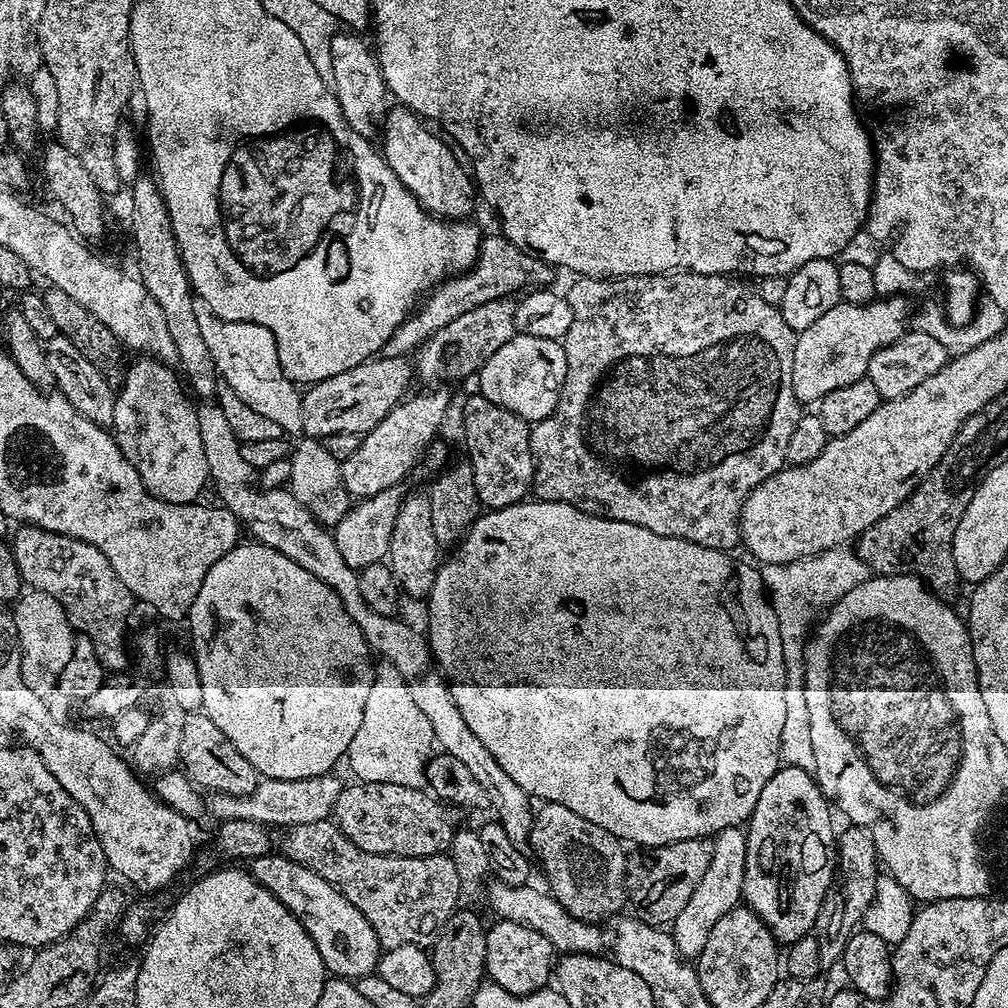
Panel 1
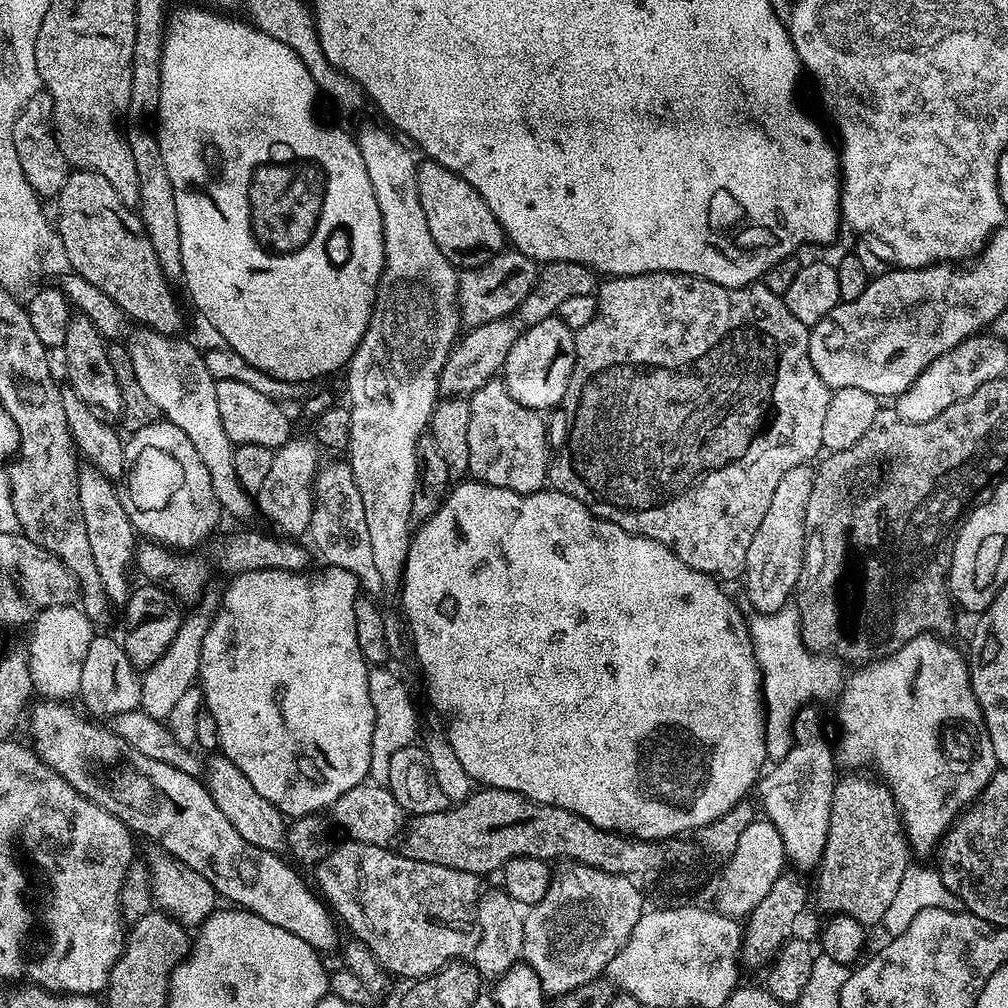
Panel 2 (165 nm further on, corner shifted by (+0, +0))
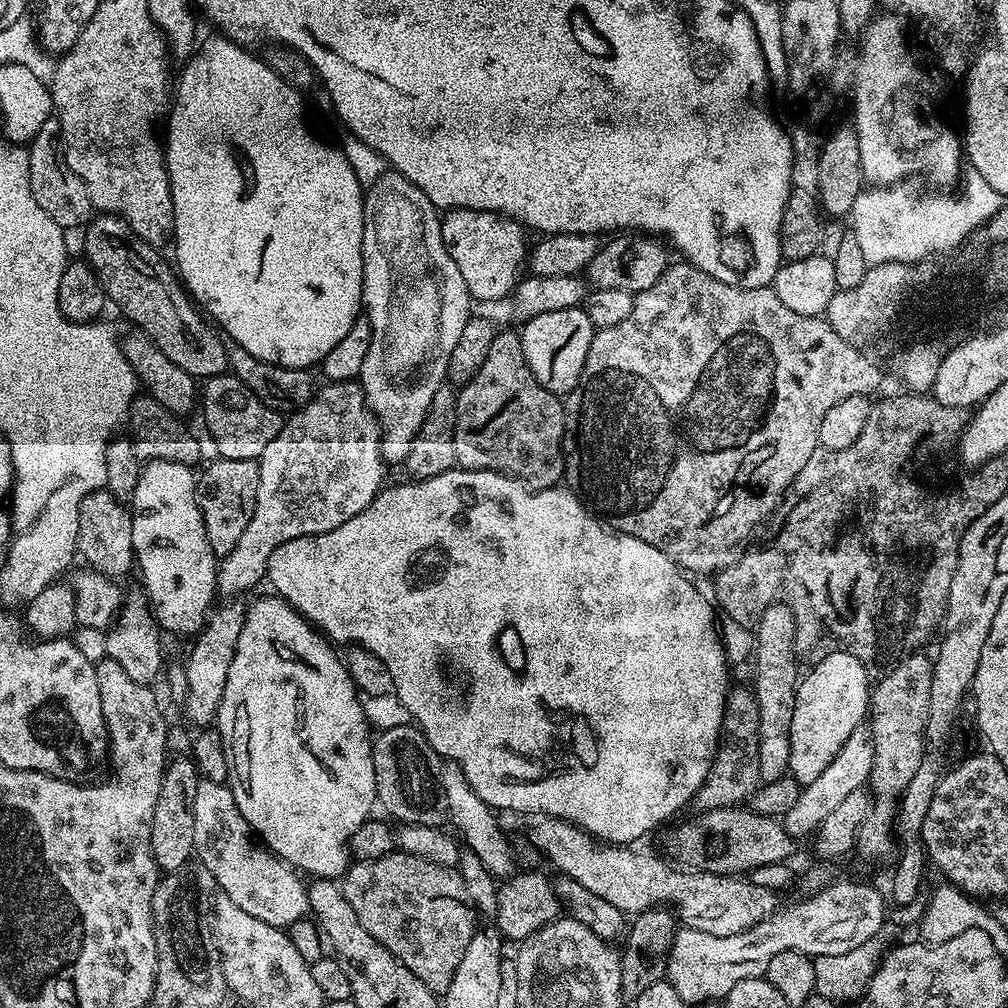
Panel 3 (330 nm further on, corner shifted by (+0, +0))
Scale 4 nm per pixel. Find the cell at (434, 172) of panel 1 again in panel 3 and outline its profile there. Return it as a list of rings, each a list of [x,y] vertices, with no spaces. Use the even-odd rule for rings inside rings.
[[[449,208],[443,213],[440,221],[442,226],[442,242],[454,258],[454,266],[462,273],[462,282],[466,282],[466,290],[473,301],[492,304],[495,300],[507,301],[522,279],[526,268],[526,257],[529,245],[524,245],[525,229],[519,222],[505,218],[499,212],[479,212],[473,208]]]

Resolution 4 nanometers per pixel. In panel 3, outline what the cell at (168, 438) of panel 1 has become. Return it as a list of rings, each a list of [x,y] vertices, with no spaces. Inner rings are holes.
[[[147,461],[140,469],[140,477],[130,499],[130,511],[134,564],[138,572],[140,568],[140,576],[144,579],[142,592],[150,601],[157,624],[165,633],[177,632],[180,636],[195,637],[206,623],[206,613],[213,607],[212,594],[216,594],[218,590],[216,587],[218,560],[206,538],[206,526],[198,495],[197,473],[191,467],[177,461]]]

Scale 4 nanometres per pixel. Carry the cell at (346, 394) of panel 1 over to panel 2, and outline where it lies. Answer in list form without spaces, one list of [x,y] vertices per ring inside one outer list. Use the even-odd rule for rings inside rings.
[[[505,250],[477,268],[465,268],[458,276],[456,302],[460,306],[460,323],[465,329],[486,322],[511,317],[534,290],[538,275],[537,261],[515,250]]]

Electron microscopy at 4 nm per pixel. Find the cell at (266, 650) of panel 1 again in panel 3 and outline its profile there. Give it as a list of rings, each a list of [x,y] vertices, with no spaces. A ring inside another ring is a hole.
[[[275,594],[267,595],[261,600],[254,601],[252,605],[250,603],[247,605],[242,634],[238,636],[234,662],[230,662],[230,674],[226,674],[226,690],[222,690],[222,702],[218,706],[218,714],[214,721],[215,727],[219,728],[222,734],[226,750],[228,784],[234,794],[234,802],[238,802],[238,810],[242,810],[242,818],[246,818],[253,833],[285,864],[301,873],[310,872],[310,876],[314,878],[340,878],[350,867],[348,847],[352,837],[373,815],[372,807],[375,809],[378,804],[372,761],[373,737],[368,736],[370,725],[366,714],[363,713],[361,693],[356,691],[343,659],[339,655],[336,657],[337,649],[286,601]]]

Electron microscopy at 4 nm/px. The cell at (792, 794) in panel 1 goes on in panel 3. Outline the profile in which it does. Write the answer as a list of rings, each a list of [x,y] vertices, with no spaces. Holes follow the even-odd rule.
[[[833,651],[816,661],[796,685],[796,705],[789,732],[788,772],[801,786],[819,778],[826,766],[834,762],[846,738],[850,738],[869,715],[870,673],[864,664],[850,653]]]

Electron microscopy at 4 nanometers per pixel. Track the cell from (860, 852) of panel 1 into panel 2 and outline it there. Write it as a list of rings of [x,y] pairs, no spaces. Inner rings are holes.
[[[860,772],[847,773],[836,781],[832,791],[830,826],[827,827],[827,842],[823,858],[818,865],[818,886],[814,888],[814,898],[828,914],[841,914],[853,917],[860,924],[879,925],[889,907],[904,872],[910,865],[910,845],[904,835],[892,794],[883,781],[875,777],[860,775]]]

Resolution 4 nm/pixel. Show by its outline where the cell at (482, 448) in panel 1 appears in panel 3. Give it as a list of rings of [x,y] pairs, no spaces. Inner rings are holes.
[[[497,331],[494,342],[490,342],[490,354],[486,354],[486,362],[482,362],[482,366],[478,370],[478,374],[474,374],[474,378],[469,384],[463,385],[459,389],[456,397],[456,425],[454,426],[454,454],[456,455],[456,463],[461,468],[469,468],[470,470],[486,470],[487,472],[500,472],[503,476],[513,476],[515,480],[523,480],[530,488],[555,488],[564,480],[564,470],[566,467],[566,452],[562,447],[564,444],[564,400],[557,393],[546,390],[538,382],[538,378],[534,378],[534,374],[530,370],[530,366],[526,362],[526,354],[522,350],[522,342],[520,341],[520,332],[504,332]]]

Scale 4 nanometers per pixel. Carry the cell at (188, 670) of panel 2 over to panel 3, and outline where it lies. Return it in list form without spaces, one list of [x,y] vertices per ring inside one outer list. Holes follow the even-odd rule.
[[[356,380],[325,383],[305,408],[291,413],[283,421],[278,438],[274,438],[274,442],[270,442],[270,446],[266,446],[260,455],[260,481],[254,518],[250,518],[250,526],[246,526],[242,538],[238,538],[238,542],[234,542],[232,549],[219,561],[217,589],[228,595],[225,597],[235,597],[232,596],[235,592],[244,592],[265,579],[270,554],[274,554],[282,542],[329,532],[342,526],[342,522],[350,522],[350,518],[362,514],[362,510],[370,506],[372,499],[386,484],[386,461],[381,455],[380,442],[380,423],[369,410],[364,392]]]

